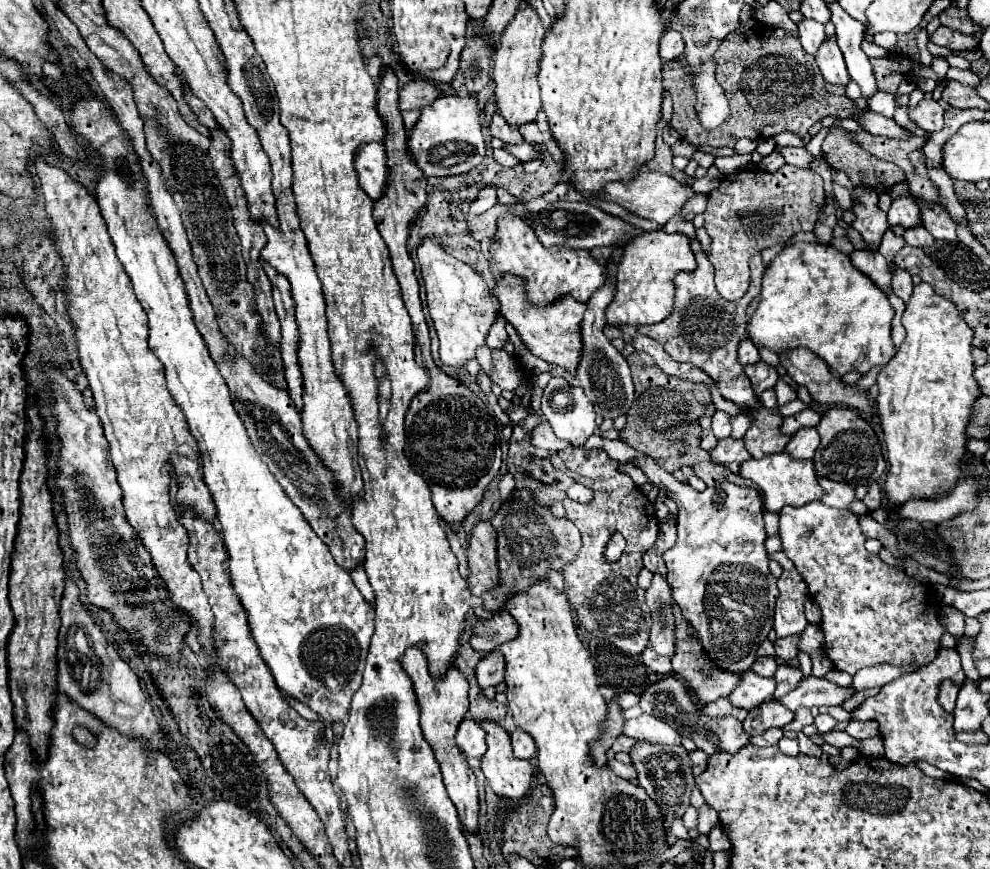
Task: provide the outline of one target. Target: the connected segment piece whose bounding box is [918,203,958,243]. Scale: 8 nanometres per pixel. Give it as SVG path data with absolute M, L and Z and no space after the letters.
M918 203L922 209L922 223L926 225L926 229L930 231L930 235L934 239L946 239L950 243L958 243L958 235L956 235L956 223L952 221L952 217L948 215L946 209L942 209L938 203L932 207L926 207L922 203Z

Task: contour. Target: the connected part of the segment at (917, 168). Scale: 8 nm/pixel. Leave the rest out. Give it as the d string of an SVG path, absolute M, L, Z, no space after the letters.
M856 131L848 135L852 137L852 141L862 145L862 149L876 155L878 159L896 163L906 173L910 191L914 195L922 195L924 199L938 201L938 189L928 179L928 171L924 165L926 163L924 153L920 151L922 137L910 137L902 141L902 139L890 139L890 137L876 137L866 131Z

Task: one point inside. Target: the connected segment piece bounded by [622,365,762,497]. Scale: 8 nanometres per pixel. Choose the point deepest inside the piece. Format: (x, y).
(664, 422)

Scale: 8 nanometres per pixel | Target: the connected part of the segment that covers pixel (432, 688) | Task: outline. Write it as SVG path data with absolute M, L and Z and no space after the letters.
M414 645L414 647L406 649L406 653L400 657L400 663L402 663L402 669L408 673L408 677L414 683L416 701L420 705L420 727L424 731L424 739L430 743L430 747L436 755L436 761L440 765L442 777L444 777L444 785L448 789L448 795L450 795L452 803L458 809L458 815L460 815L460 821L462 821L464 829L470 831L470 833L478 833L478 787L476 787L476 777L470 771L466 757L462 755L462 751L458 749L458 745L454 741L456 729L468 713L468 681L456 667L450 667L442 677L434 679L430 669L428 669L428 659L422 651L422 645Z

